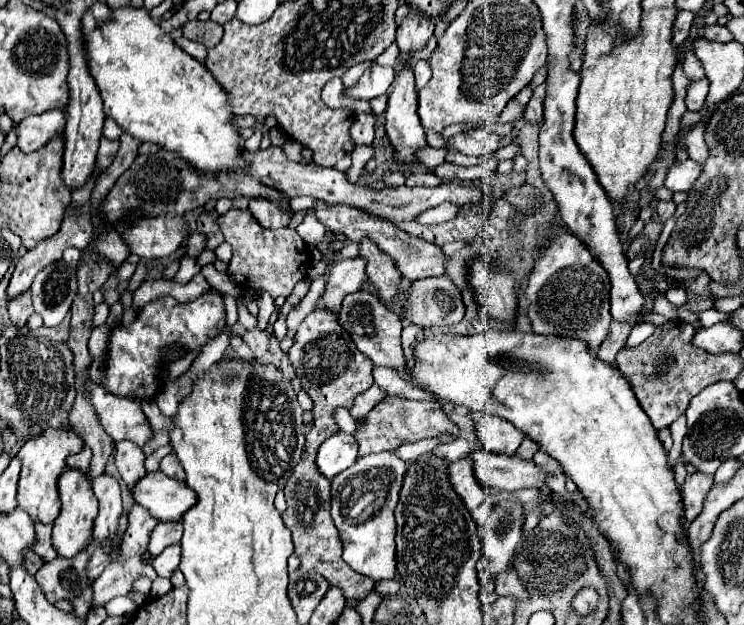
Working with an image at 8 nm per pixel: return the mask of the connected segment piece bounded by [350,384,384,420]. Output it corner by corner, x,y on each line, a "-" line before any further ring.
376,384
370,386
362,396
356,398
354,406
350,408
352,418
354,418
354,420
362,420
362,418
366,418
368,412
370,412
378,402
382,402
382,400
384,400
384,390
378,388

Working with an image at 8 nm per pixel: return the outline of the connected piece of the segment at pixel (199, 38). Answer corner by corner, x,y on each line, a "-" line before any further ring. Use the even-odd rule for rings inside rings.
192,20
192,22
184,24
184,36
194,42
202,42
206,48
214,48
222,38
222,26
210,22
210,20
206,20
206,22

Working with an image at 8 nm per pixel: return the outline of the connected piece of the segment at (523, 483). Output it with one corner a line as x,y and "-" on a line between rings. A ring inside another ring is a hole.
484,446
472,450
468,458
474,464
474,474
486,490
520,490
520,488
538,488
546,486
548,476
534,462
522,458
496,454
484,450

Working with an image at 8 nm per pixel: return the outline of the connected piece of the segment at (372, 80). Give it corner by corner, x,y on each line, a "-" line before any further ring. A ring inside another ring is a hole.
372,62
372,66
360,76
358,84
350,90
346,90
346,96
352,98
362,98
362,100
372,100
380,94
386,94
392,86
394,70
388,66
380,66
378,62

